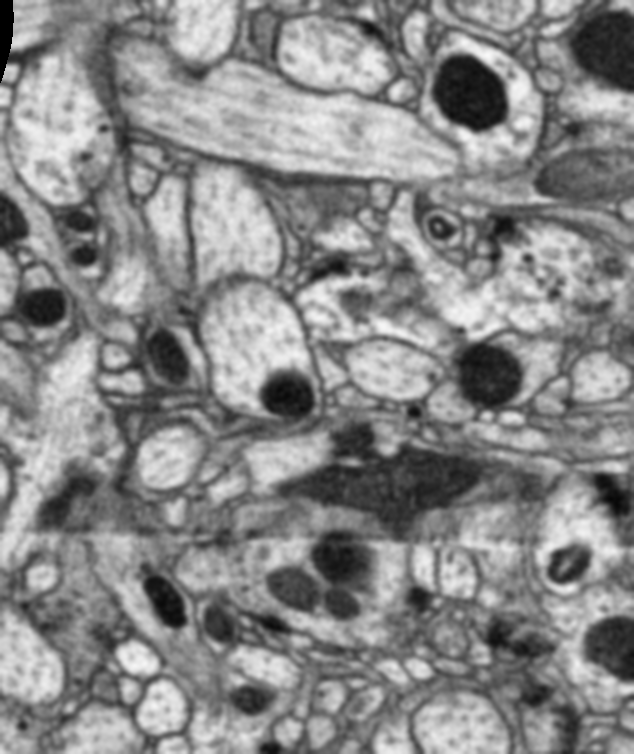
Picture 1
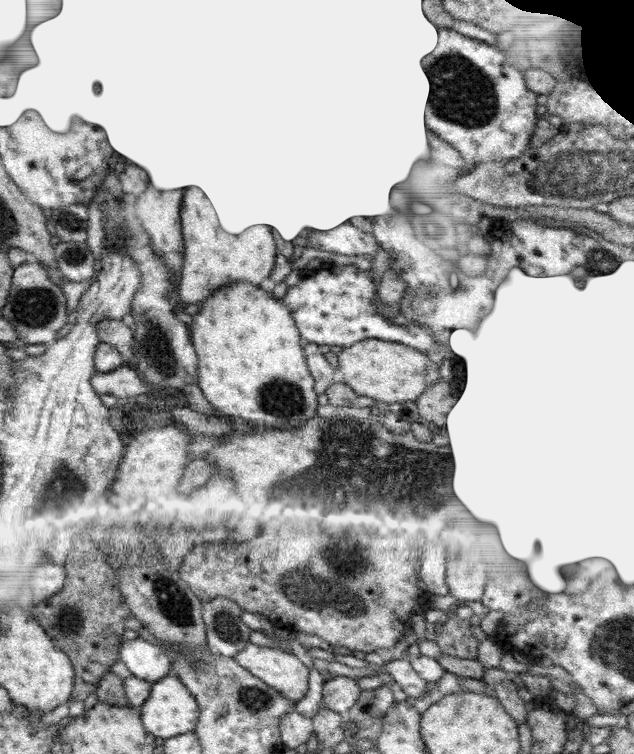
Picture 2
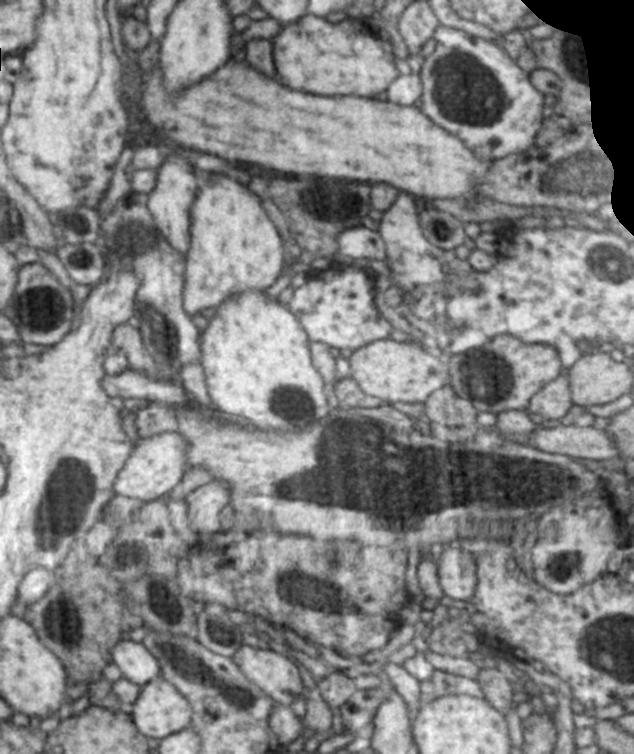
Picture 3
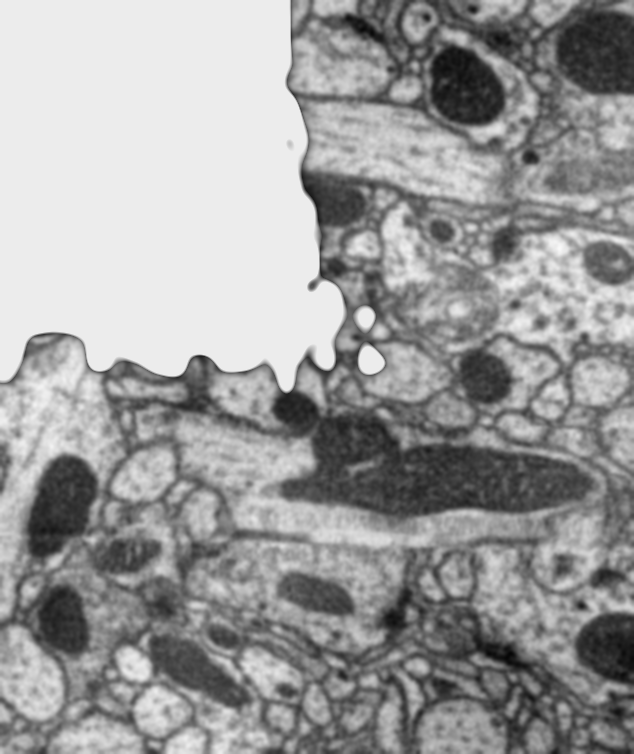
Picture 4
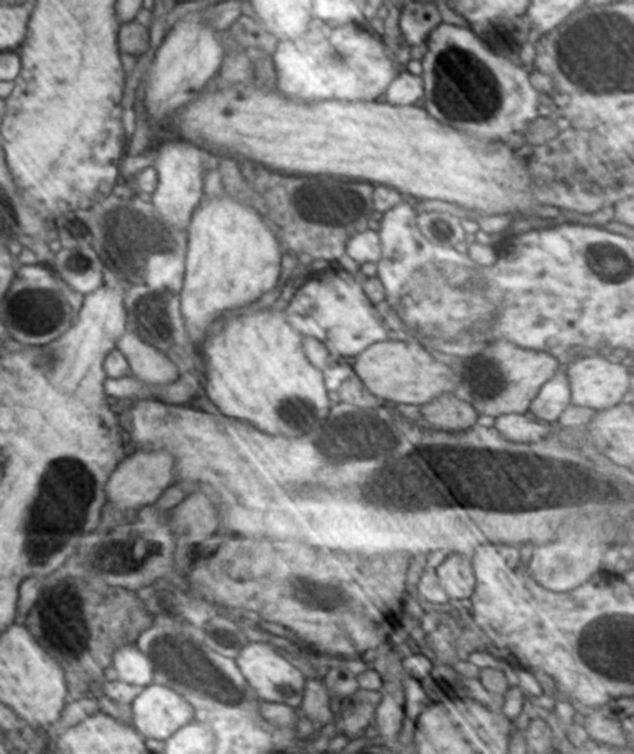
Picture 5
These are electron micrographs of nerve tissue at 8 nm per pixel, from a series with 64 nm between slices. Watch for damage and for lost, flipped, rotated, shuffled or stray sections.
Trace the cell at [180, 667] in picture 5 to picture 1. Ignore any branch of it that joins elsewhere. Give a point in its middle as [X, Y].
[229, 739]

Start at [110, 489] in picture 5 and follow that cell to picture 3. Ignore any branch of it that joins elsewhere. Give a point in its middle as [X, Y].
[158, 463]

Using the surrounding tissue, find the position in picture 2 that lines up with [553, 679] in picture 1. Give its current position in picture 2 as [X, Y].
[561, 679]

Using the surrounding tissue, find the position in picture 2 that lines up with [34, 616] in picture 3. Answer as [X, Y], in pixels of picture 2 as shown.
[42, 616]

